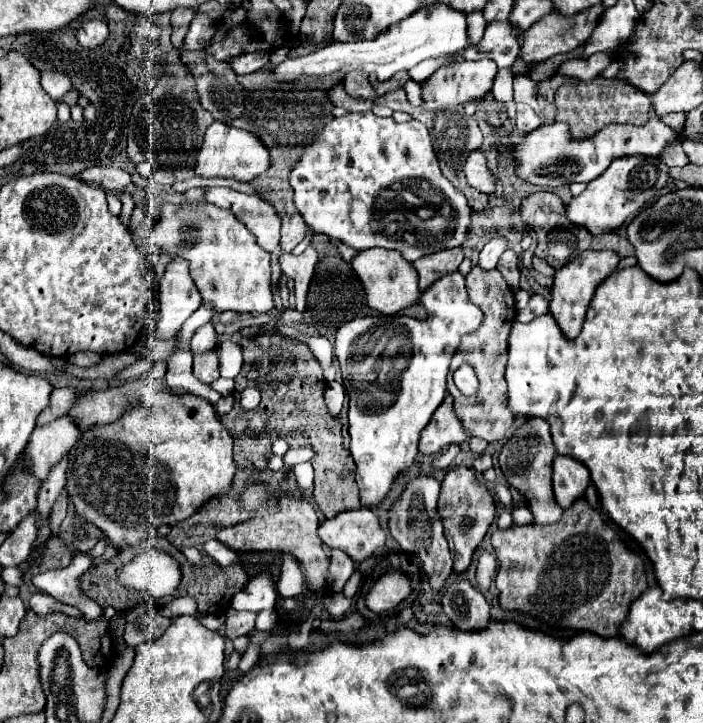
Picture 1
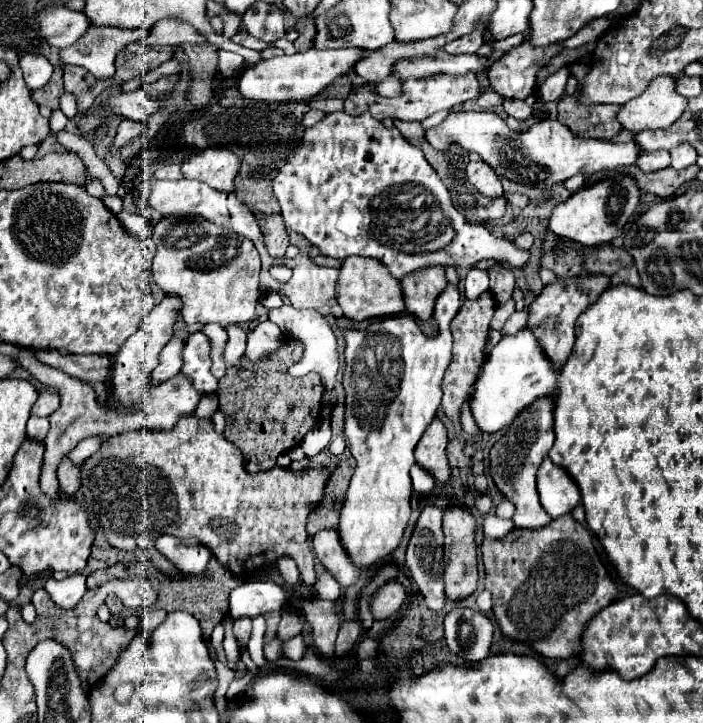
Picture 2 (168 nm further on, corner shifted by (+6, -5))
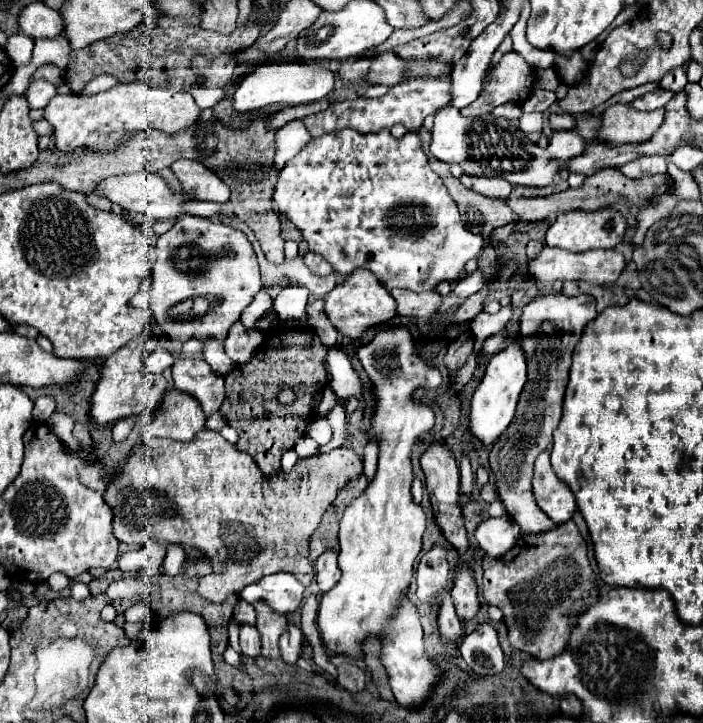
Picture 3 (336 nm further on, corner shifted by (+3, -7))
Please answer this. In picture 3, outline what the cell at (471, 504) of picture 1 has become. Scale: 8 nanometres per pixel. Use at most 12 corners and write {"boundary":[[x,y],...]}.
{"boundary":[[464,562],[456,572],[452,600],[462,620],[478,614],[478,590]]}

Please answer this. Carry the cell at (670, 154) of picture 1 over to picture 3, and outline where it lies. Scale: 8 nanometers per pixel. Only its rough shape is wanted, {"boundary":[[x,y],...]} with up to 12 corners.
{"boundary":[[642,156],[618,170],[628,178],[666,174],[664,156]]}

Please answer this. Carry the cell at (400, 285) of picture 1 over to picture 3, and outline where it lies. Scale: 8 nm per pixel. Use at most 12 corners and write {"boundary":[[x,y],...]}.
{"boundary":[[368,270],[324,298],[332,326],[348,338],[386,324],[396,300]]}

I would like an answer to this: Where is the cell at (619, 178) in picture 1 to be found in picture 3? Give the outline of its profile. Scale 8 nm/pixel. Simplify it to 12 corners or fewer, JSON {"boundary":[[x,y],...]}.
{"boundary":[[612,208],[560,214],[546,246],[614,248],[626,218]]}

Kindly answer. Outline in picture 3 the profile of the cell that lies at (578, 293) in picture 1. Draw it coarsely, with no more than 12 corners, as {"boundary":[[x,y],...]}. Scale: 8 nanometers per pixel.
{"boundary":[[590,294],[524,306],[528,382],[490,450],[524,534],[556,526],[532,466],[562,416],[572,350],[596,318]]}

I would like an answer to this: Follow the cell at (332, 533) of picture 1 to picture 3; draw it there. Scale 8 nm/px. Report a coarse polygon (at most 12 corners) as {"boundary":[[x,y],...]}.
{"boundary":[[332,550],[316,560],[316,582],[328,592],[340,580]]}

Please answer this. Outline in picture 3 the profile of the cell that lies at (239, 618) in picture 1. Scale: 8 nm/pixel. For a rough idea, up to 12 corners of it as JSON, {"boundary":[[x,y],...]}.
{"boundary":[[240,626],[240,648],[244,656],[260,654],[256,626]]}

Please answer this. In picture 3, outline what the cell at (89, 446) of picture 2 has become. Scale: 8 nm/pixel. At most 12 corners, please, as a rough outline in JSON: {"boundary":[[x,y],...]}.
{"boundary":[[124,418],[114,424],[114,442],[126,440],[138,418]]}

